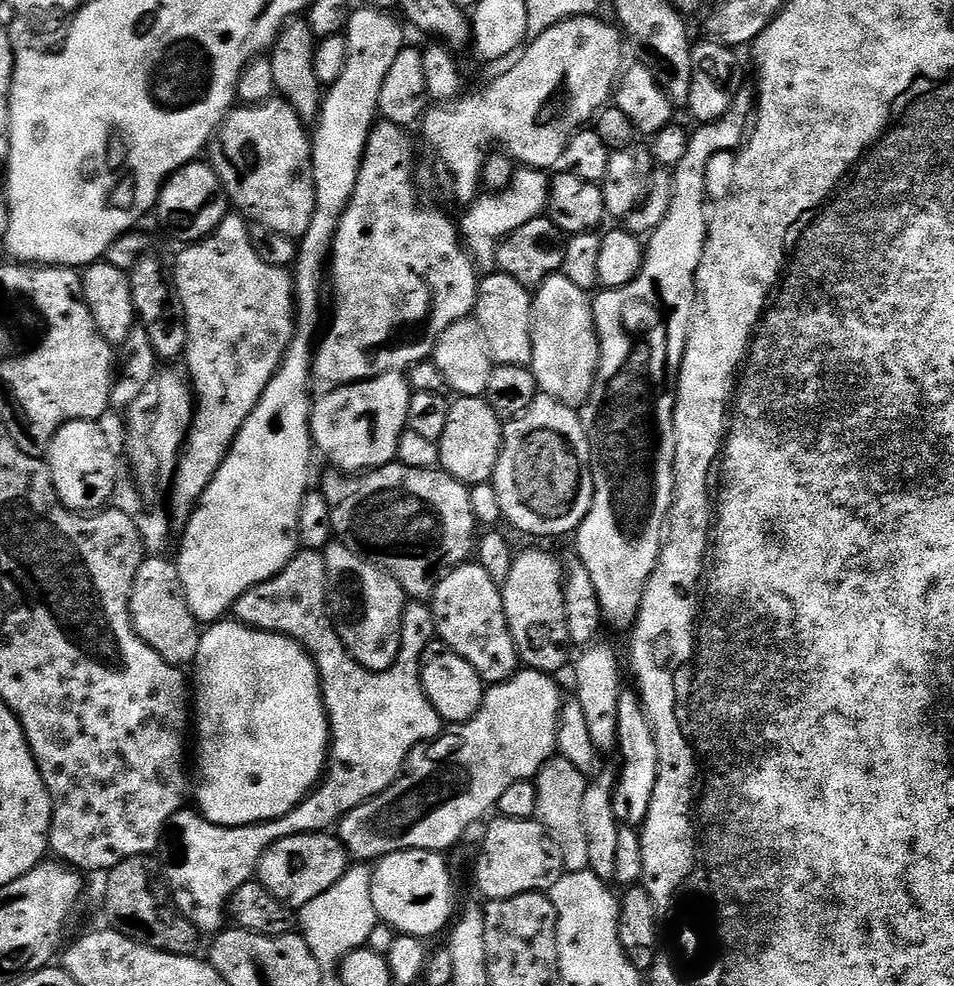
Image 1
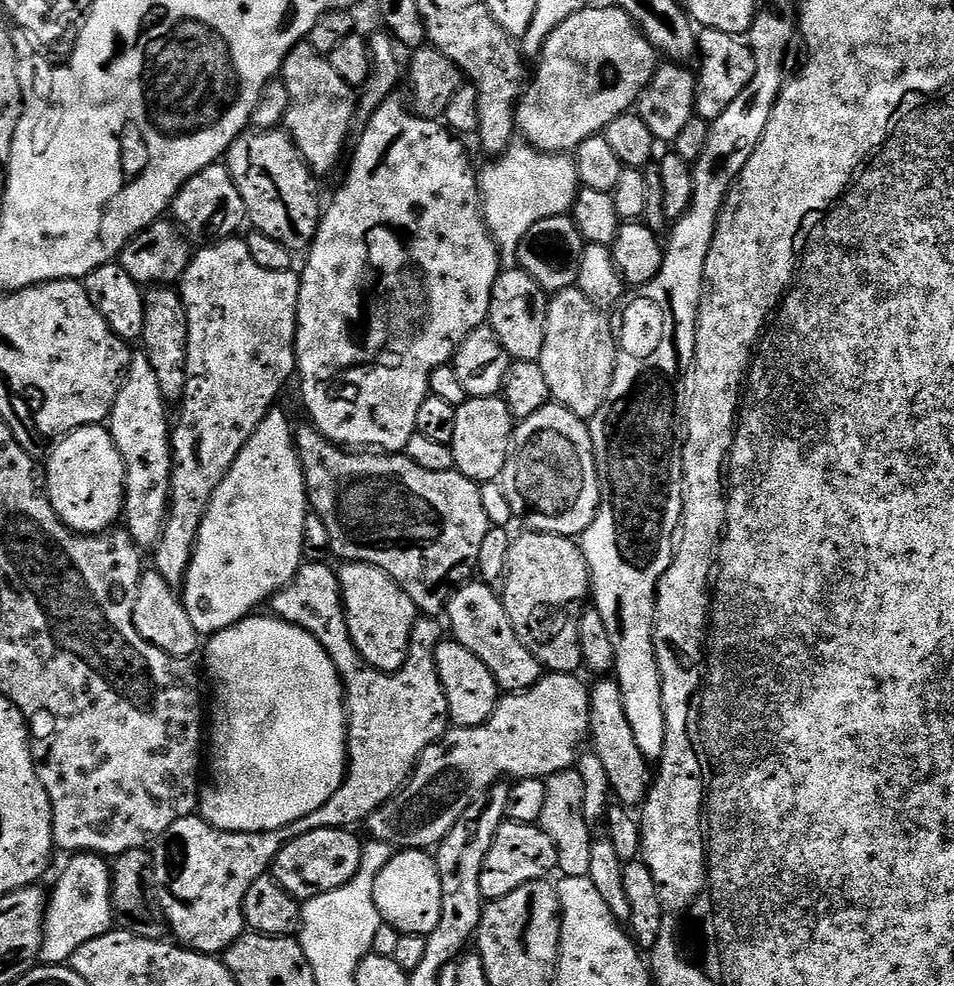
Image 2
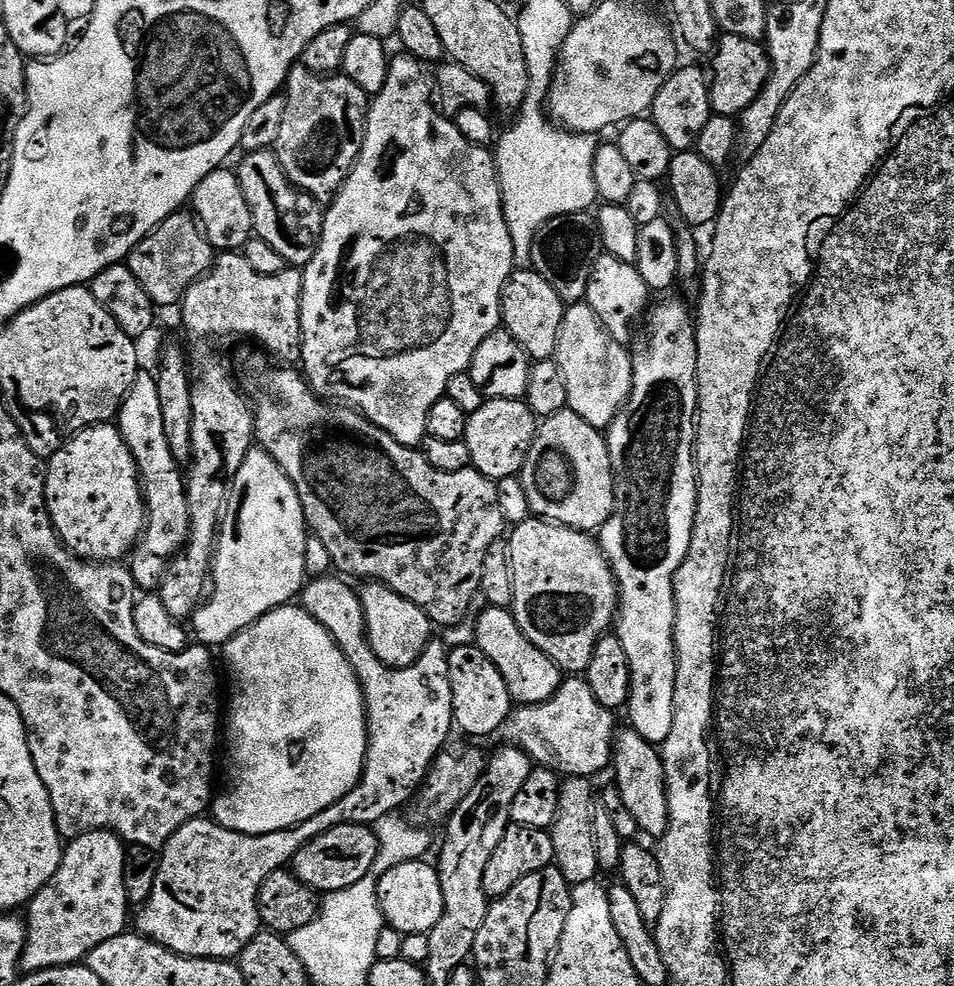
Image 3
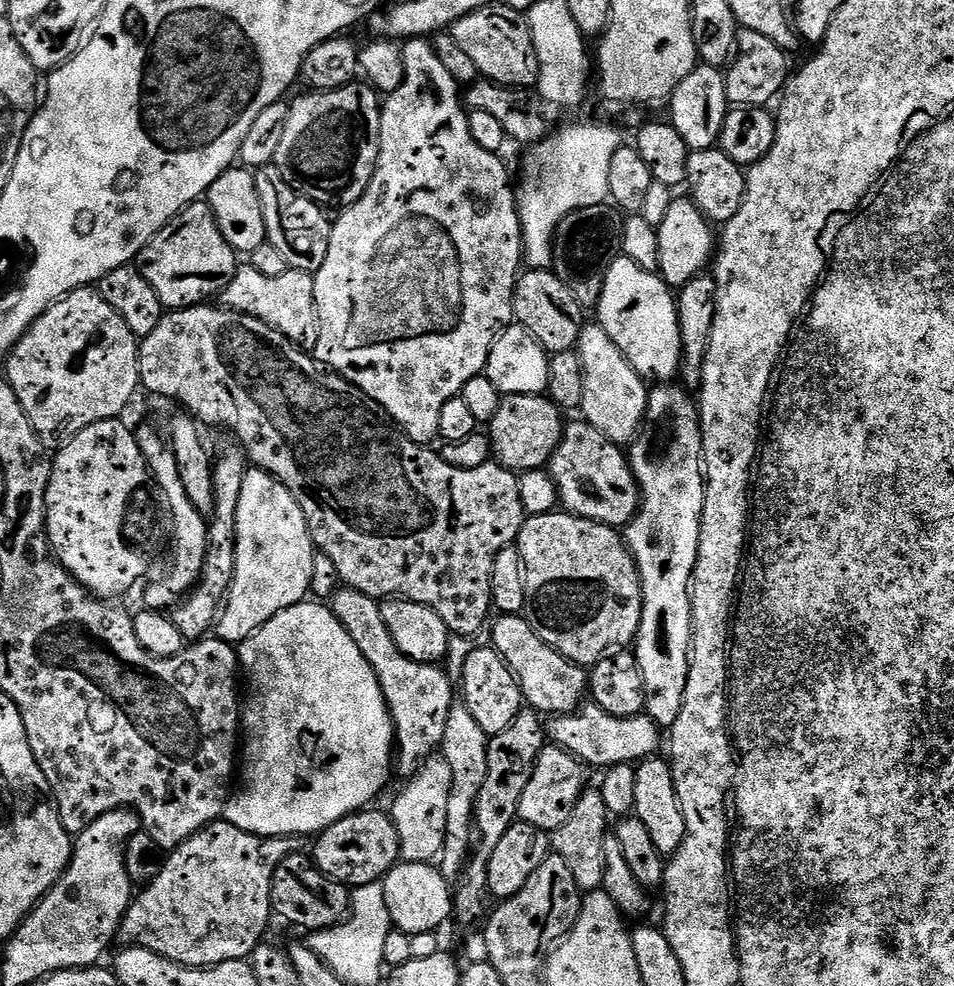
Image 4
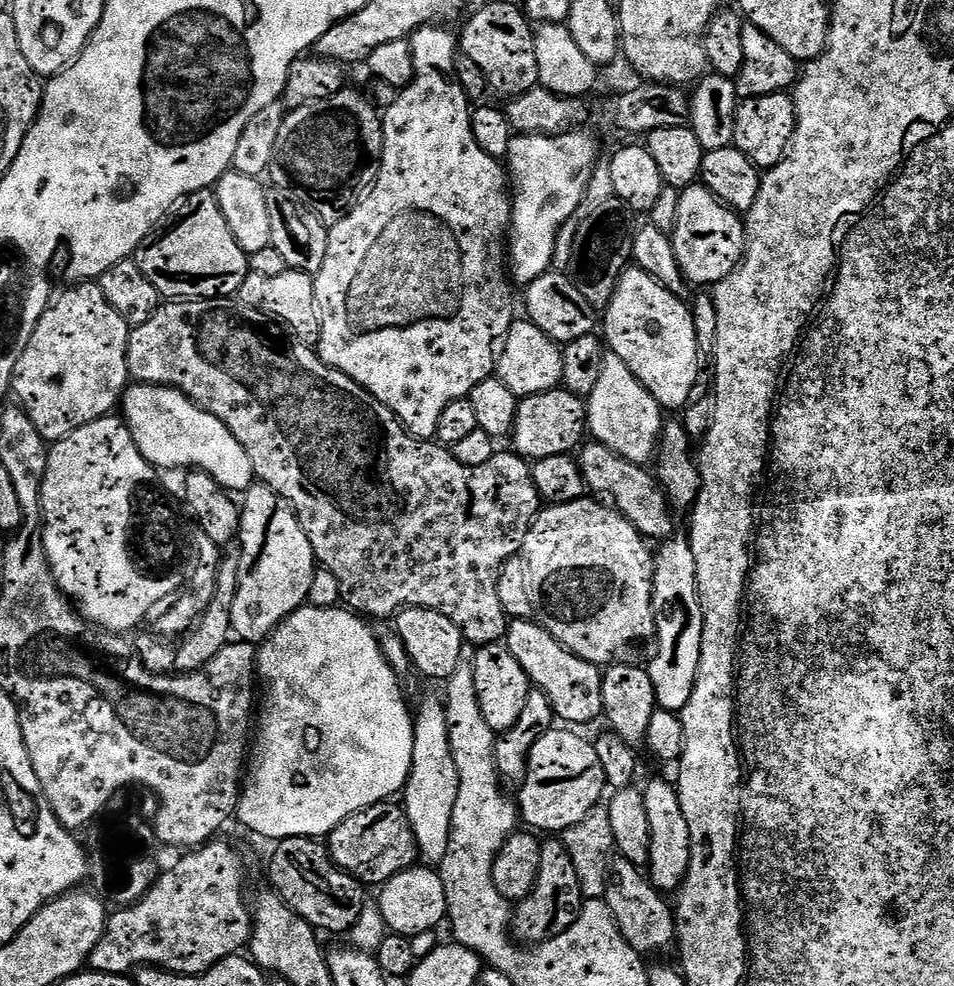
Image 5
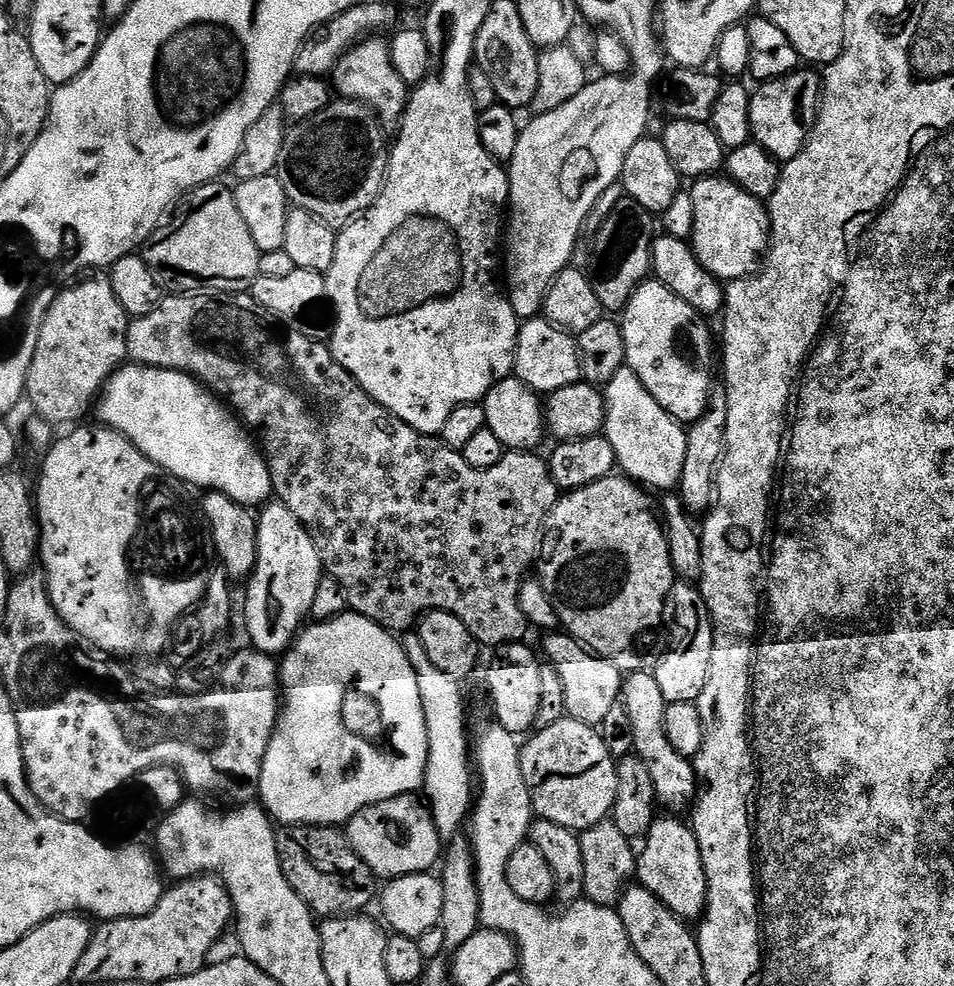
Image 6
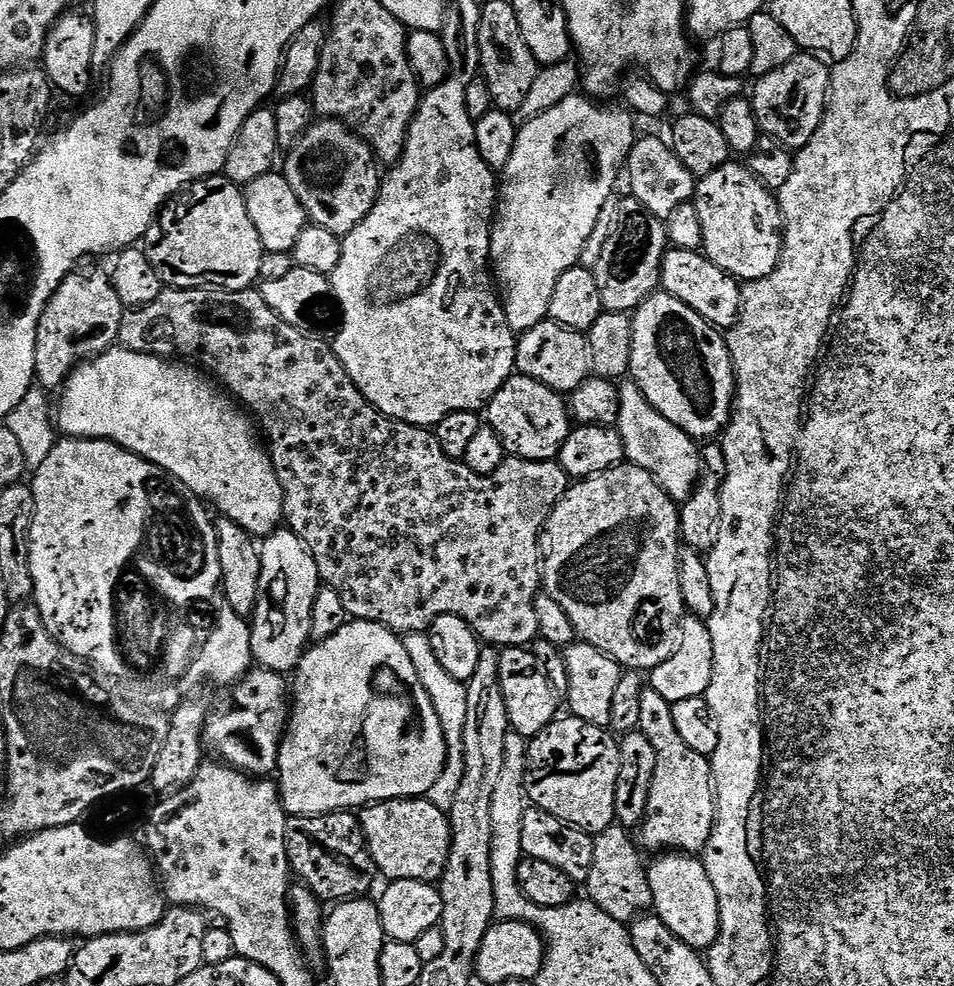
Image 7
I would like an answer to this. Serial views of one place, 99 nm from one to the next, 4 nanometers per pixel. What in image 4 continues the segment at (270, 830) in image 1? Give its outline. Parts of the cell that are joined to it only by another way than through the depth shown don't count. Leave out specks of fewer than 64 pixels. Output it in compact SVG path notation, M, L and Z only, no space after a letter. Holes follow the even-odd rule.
M342 586L332 596L330 607L338 622L346 626L350 638L358 642L358 650L362 650L366 662L370 662L374 674L380 679L388 703L388 712L392 716L392 726L396 730L394 764L404 778L411 777L444 743L446 718L450 718L454 703L452 684L443 672L443 667L419 664L406 658L406 654L398 650L380 613L380 604L374 598ZM227 822L209 824L207 828L203 828L201 832L194 834L186 842L182 842L182 846L173 848L167 853L164 865L160 867L160 872L152 880L152 883L141 891L144 892L141 896L139 893L132 903L128 905L126 914L120 923L119 943L134 948L145 948L170 962L182 965L183 968L213 968L215 964L221 964L222 962L248 960L252 955L252 951L265 939L264 931L268 928L268 919L273 919L274 916L272 910L272 879L274 878L274 870L278 870L278 866L293 852L301 851L302 845L300 844L301 841L296 838L255 836L249 832L238 830L238 826Z

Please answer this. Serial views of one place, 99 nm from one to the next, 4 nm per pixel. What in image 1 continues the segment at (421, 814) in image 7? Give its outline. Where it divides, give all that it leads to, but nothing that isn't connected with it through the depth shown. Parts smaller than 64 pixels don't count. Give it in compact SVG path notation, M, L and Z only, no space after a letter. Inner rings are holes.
M303 832L297 836L287 836L265 850L256 868L255 879L274 898L293 910L305 908L318 894L326 894L334 882L338 882L348 872L350 857L344 849L339 835L328 832Z

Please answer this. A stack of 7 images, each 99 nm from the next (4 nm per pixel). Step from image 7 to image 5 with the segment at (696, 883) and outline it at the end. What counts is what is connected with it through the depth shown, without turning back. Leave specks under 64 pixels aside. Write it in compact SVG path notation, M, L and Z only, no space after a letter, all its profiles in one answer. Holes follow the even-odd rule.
M652 780L648 788L643 789L646 814L650 818L650 858L646 865L647 875L654 887L661 893L675 893L684 879L688 877L688 867L692 857L692 839L690 826L686 822L686 814L682 814L680 793L677 792L675 783L667 784L664 780Z

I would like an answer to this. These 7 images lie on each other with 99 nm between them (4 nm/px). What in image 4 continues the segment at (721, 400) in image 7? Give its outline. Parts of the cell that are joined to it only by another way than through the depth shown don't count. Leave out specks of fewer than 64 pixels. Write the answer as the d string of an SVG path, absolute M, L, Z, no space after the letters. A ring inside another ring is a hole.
M620 254L609 263L602 298L594 309L595 319L614 338L614 346L645 381L672 382L681 375L684 347L678 328L675 295L656 272L639 268L629 256Z

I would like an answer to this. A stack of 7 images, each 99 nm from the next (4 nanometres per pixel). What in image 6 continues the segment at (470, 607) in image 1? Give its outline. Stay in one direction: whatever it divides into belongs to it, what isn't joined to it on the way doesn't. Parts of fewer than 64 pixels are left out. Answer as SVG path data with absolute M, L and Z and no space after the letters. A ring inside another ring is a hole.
M556 630L545 636L548 637L544 640L543 659L552 665L562 682L567 719L599 726L602 718L606 718L606 714L610 714L610 710L620 704L620 688L624 684L620 668L614 666L614 662L610 662L605 656L597 656L588 651L583 644L563 631Z

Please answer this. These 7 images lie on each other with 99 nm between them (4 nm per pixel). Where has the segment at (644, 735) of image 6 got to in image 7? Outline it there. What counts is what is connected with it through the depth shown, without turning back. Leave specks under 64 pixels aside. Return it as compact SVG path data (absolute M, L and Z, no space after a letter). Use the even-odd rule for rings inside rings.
M648 687L642 694L642 718L640 719L639 731L646 734L646 738L650 738L650 744L654 746L656 754L656 766L654 768L654 782L650 786L650 798L646 802L646 814L644 821L638 829L638 840L645 849L656 852L652 854L663 854L669 850L674 852L682 852L685 854L700 854L703 853L705 846L710 842L710 834L714 830L714 822L716 821L716 785L712 782L712 761L709 757L698 754L694 750L690 750L690 746L686 746L686 742L682 742L682 734L678 734L677 727L674 726L674 718L672 717L672 705L666 702L666 698L662 698L662 694L658 694Z

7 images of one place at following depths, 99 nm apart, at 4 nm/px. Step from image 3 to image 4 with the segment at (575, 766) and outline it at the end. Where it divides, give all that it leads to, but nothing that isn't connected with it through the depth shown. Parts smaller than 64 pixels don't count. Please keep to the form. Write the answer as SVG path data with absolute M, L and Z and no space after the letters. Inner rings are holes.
M595 702L585 703L575 712L555 717L546 728L551 743L577 756L585 766L597 770L613 768L618 764L632 764L657 755L662 729L646 714L615 716L599 708Z

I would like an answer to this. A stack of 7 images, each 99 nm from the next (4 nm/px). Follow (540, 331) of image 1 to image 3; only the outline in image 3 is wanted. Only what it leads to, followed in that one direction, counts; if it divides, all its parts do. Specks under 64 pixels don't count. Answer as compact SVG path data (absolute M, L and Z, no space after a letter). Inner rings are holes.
M587 302L565 307L554 359L566 382L568 408L578 414L578 418L590 422L590 426L607 429L623 406L632 386L633 357L630 352L628 356L628 350L613 338L606 326L602 326L598 314L594 314Z

